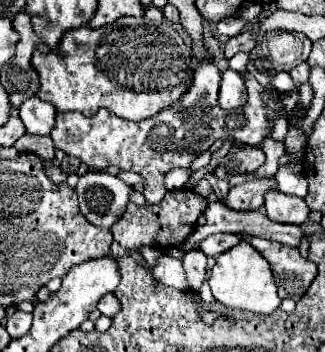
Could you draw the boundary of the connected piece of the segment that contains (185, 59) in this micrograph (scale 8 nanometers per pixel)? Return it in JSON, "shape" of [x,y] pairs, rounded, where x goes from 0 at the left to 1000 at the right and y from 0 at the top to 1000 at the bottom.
{"shape":[[[382,45],[332,74],[320,74],[314,102],[320,108],[320,142],[314,119],[302,114],[295,131],[277,125],[246,125],[228,102],[228,85],[209,85],[185,125],[178,142],[166,148],[123,148],[111,142],[98,159],[98,188],[111,188],[117,216],[123,216],[123,256],[111,273],[123,284],[142,284],[172,301],[178,318],[252,318],[258,330],[289,330],[308,301],[332,307],[369,335],[388,341],[443,341],[474,324],[486,324],[498,307],[523,301],[542,290],[566,256],[591,239],[591,159],[578,131],[566,125],[548,80],[498,51],[492,63],[468,63],[449,51],[412,51],[412,45]]]}

